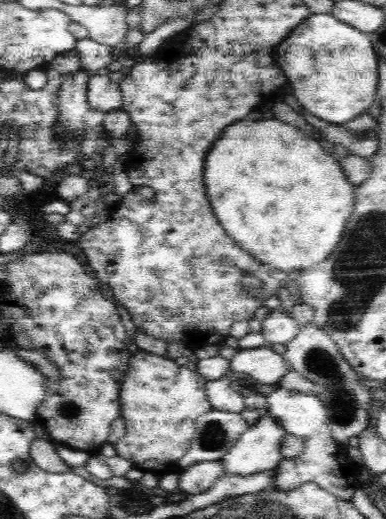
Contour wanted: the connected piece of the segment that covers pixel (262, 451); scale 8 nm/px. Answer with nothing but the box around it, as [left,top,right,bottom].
[222,414,286,476]

